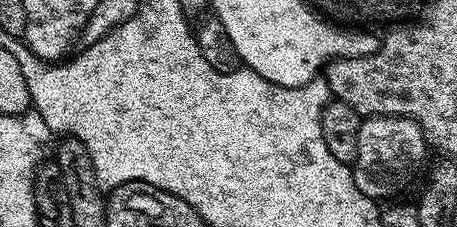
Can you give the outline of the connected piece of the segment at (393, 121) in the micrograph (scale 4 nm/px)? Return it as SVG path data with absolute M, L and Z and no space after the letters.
M369 116L360 119L357 158L353 165L357 190L377 202L398 197L395 195L418 174L427 152L429 145L423 131L417 122L405 116Z

